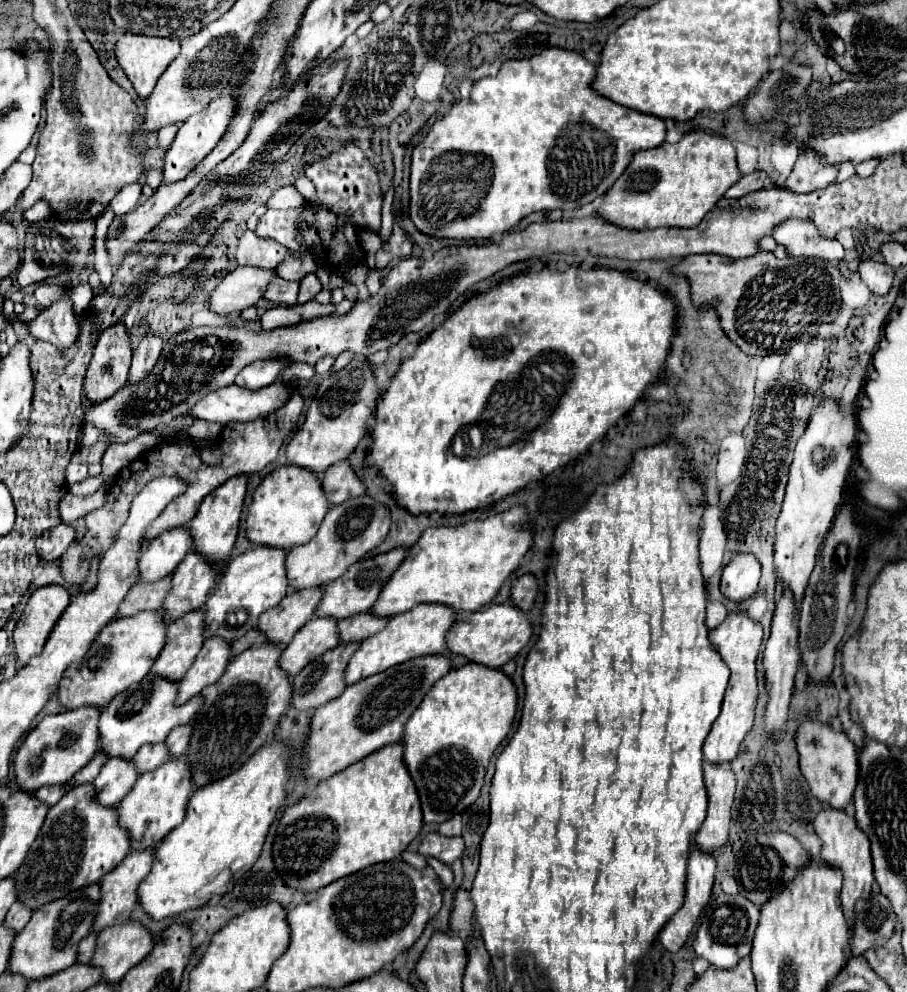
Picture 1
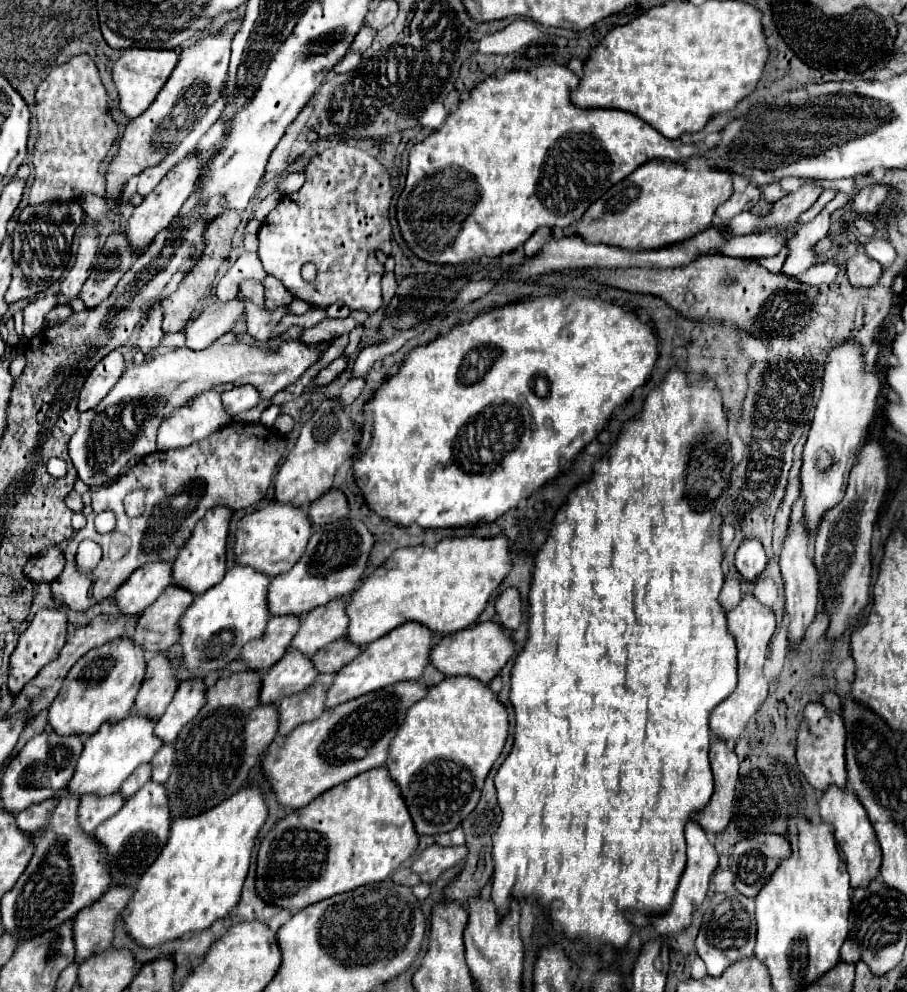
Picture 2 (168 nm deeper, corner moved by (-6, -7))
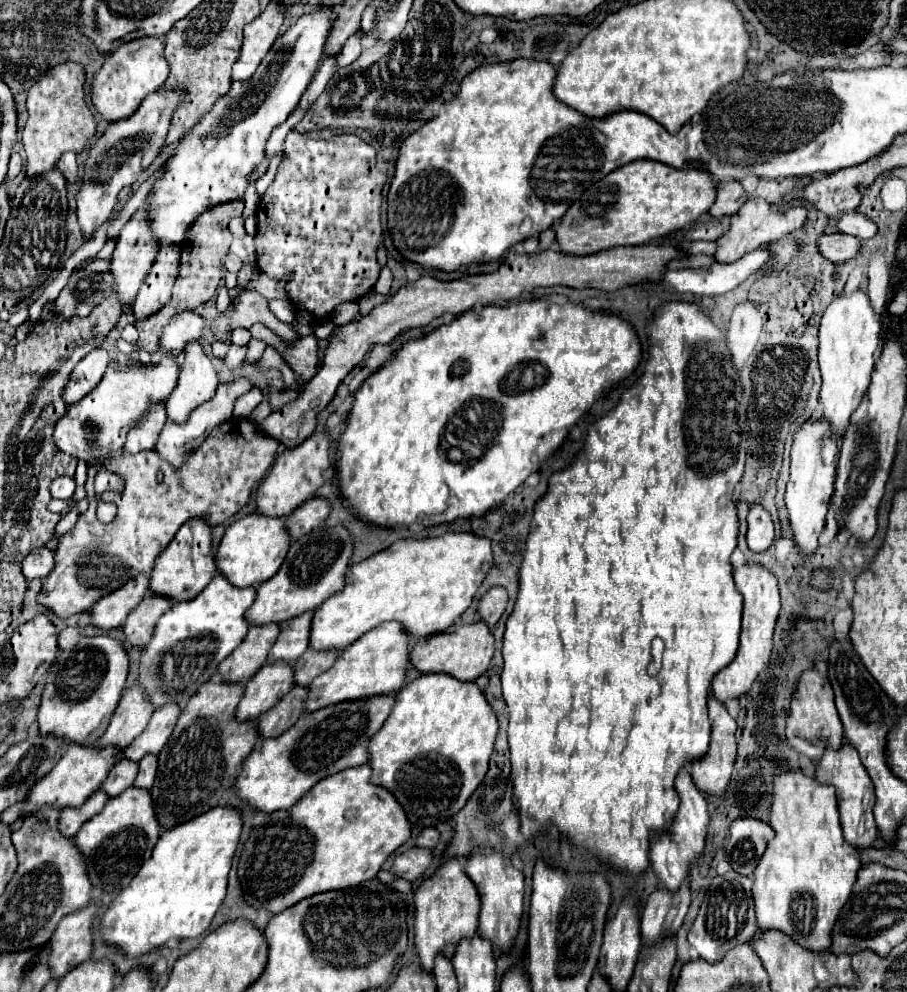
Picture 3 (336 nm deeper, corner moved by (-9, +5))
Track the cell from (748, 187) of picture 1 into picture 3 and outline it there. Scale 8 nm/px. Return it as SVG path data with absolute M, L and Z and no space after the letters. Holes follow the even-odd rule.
M721 181L721 183L717 183L715 191L717 191L715 203L709 209L709 215L713 215L713 217L737 213L737 209L747 199L747 193L743 191L739 181Z

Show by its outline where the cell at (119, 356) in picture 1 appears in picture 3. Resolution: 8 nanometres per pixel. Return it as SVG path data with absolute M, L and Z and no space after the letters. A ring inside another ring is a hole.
M95 349L87 353L77 363L77 367L69 377L69 383L65 385L63 391L63 401L67 405L81 401L101 381L101 375L105 373L107 367L109 367L109 353L105 349Z

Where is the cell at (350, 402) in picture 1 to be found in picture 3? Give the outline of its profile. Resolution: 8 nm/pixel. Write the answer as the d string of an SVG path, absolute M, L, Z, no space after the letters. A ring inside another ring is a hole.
M319 427L305 443L283 451L275 459L275 465L269 471L269 475L257 487L255 513L265 515L265 517L285 517L293 509L297 509L303 501L311 499L315 491L325 483L325 471L333 467L329 459L329 449L331 449L329 435L323 431L323 427Z

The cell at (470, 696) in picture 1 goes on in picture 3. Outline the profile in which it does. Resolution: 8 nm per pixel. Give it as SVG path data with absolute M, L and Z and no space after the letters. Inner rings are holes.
M445 673L421 675L397 691L395 705L383 727L369 741L367 751L371 765L371 783L381 785L393 793L393 797L403 807L409 823L435 827L449 821L459 809L463 809L471 793L485 777L499 723L493 715L493 709L483 697L485 695L477 689L475 683L463 683Z

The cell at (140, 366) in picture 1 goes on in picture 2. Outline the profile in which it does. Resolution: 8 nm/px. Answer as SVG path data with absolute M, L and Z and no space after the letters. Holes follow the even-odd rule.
M154 305L150 309L150 313L148 313L146 323L142 325L142 331L138 333L138 345L140 345L140 349L146 355L150 355L156 349L156 345L160 345L162 337L164 337L164 331L162 331L162 309L160 309L160 305Z

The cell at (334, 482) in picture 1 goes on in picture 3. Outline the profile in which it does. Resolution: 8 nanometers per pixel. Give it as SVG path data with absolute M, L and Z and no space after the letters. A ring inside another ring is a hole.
M325 499L305 501L301 507L297 507L297 511L285 517L285 529L291 541L317 529L327 519L327 515L329 515L329 503Z

